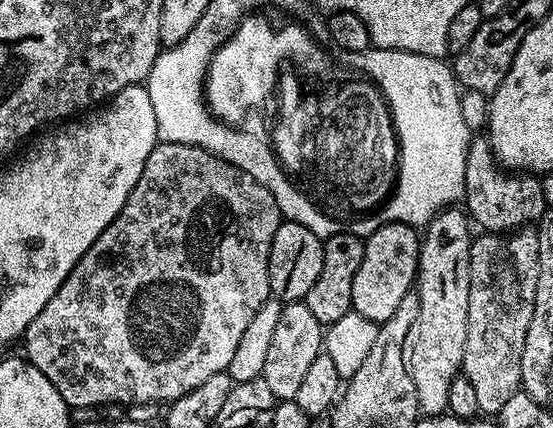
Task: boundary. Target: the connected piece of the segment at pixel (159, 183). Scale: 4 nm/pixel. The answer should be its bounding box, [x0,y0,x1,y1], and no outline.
[24,141,280,410]

